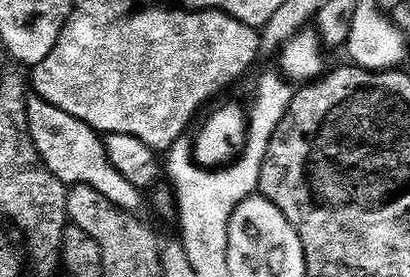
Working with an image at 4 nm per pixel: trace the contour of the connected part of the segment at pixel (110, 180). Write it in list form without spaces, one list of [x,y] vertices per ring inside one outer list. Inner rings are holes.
[[[34,93],[27,96],[27,120],[29,133],[33,137],[33,145],[41,157],[41,161],[68,188],[88,187],[97,189],[101,197],[113,201],[123,211],[142,212],[144,192],[140,188],[129,185],[117,169],[109,161],[103,144],[104,136],[94,131],[85,121],[77,121],[77,117],[69,117],[65,109],[57,109],[57,105],[49,105],[41,96]]]

